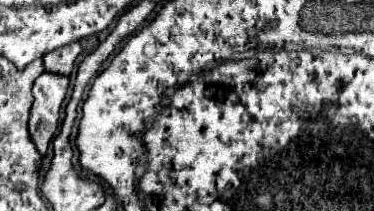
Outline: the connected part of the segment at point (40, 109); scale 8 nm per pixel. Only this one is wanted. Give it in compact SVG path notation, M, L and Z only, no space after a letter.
M43 72L33 84L33 108L29 132L35 148L45 156L59 126L59 112L69 88L69 78Z

